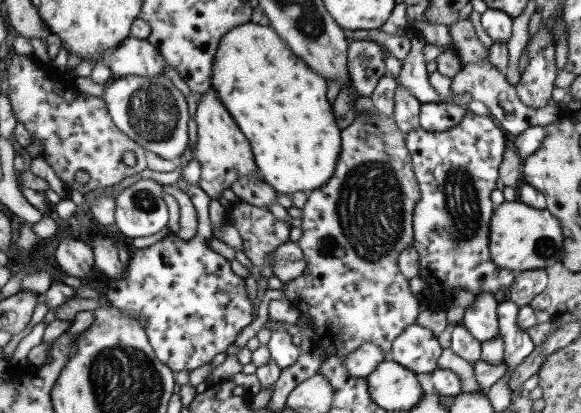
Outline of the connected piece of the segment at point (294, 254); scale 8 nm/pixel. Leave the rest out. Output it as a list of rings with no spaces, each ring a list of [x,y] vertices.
[[[286,242],[276,251],[266,255],[270,263],[272,274],[282,283],[288,283],[300,275],[304,268],[304,258],[298,245],[294,242]]]

